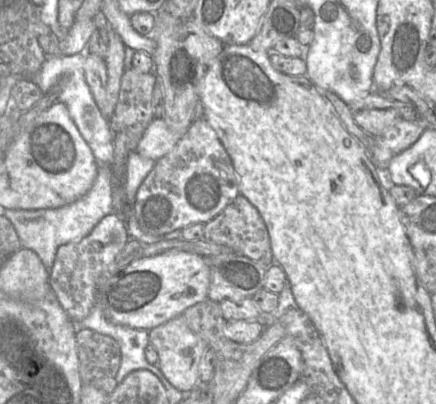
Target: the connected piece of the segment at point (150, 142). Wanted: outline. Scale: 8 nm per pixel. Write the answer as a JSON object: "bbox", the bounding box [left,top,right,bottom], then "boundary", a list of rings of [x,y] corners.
{"bbox":[136,118,183,161],"boundary":[[[154,118],[140,139],[136,152],[157,161],[168,154],[183,135],[171,131],[163,118]]]}

